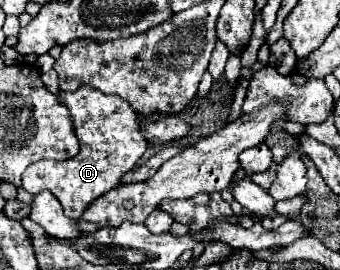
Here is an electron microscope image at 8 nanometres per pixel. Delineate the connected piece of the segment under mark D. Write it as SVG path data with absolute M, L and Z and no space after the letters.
M82 86L76 92L58 92L58 100L72 114L80 152L66 162L40 160L30 164L22 176L22 184L34 196L44 190L52 192L68 218L80 218L96 198L116 188L118 180L138 164L148 142L140 132L138 114L116 94L102 94L96 88Z

